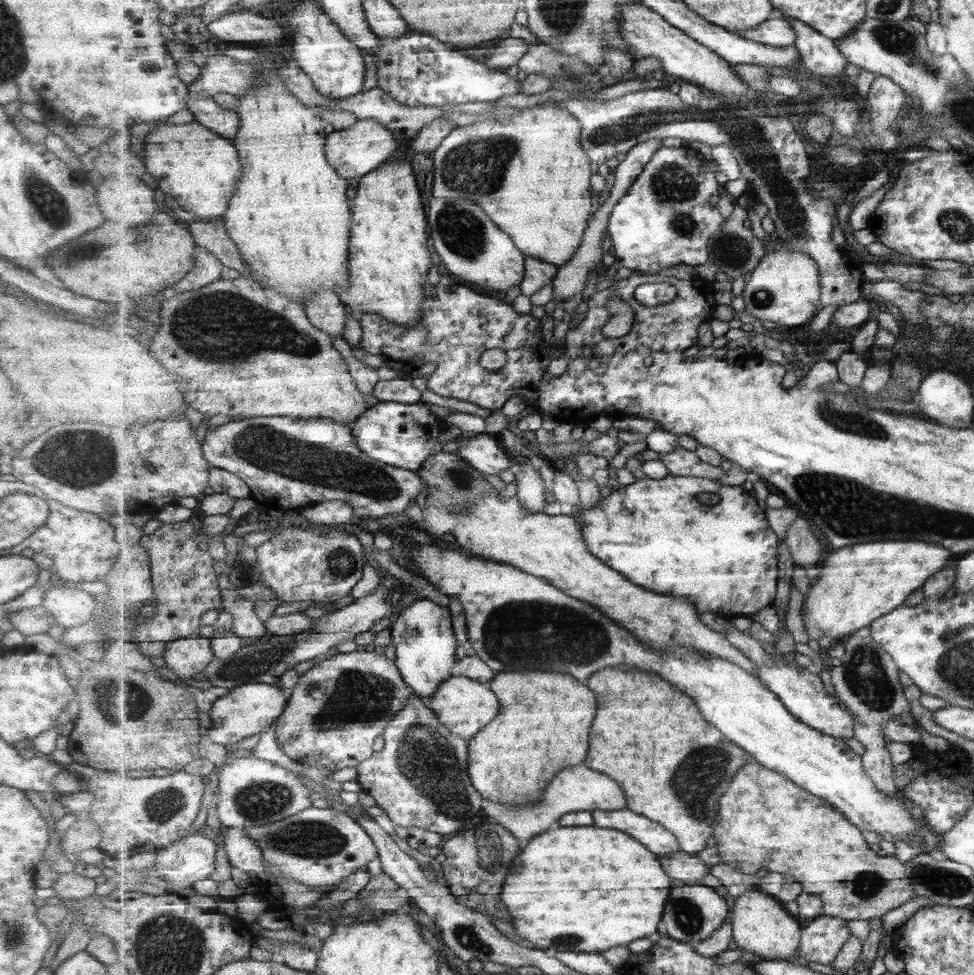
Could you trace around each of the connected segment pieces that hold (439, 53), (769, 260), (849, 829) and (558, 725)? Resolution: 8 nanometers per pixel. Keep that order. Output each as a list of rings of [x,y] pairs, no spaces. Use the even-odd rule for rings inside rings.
[[[410,30],[398,40],[380,39],[376,50],[378,87],[387,90],[404,106],[445,107],[465,102],[493,102],[503,96],[521,93],[523,80],[513,79],[505,70],[491,69],[477,58],[467,58],[451,50],[431,34]]]
[[[780,246],[768,253],[759,266],[746,277],[742,291],[745,311],[759,320],[770,320],[777,325],[803,326],[815,318],[822,300],[821,269],[809,254]]]
[[[752,758],[747,765],[743,766],[743,769],[739,769],[739,773],[735,774],[735,780],[731,781],[731,786],[727,789],[727,792],[723,794],[719,799],[719,816],[721,819],[717,821],[715,825],[715,838],[716,848],[720,853],[723,863],[733,867],[737,872],[743,874],[749,874],[749,876],[759,876],[761,872],[767,868],[769,872],[779,872],[779,874],[793,874],[793,876],[803,885],[804,892],[816,893],[823,900],[823,914],[827,916],[833,916],[835,918],[843,918],[845,920],[871,920],[874,918],[881,918],[884,914],[887,914],[889,910],[893,908],[899,908],[901,904],[905,904],[907,900],[911,900],[915,894],[915,886],[911,886],[911,878],[907,875],[905,862],[901,862],[895,858],[892,853],[879,856],[877,851],[871,850],[869,844],[865,842],[863,838],[863,831],[855,826],[850,819],[846,817],[839,809],[835,808],[829,801],[815,796],[815,794],[799,787],[797,783],[793,782],[789,777],[785,777],[781,773],[771,770],[763,764],[759,763],[757,759]]]
[[[549,669],[497,672],[497,676],[489,683],[489,687],[495,691],[495,694],[498,694],[501,702],[501,710],[499,718],[495,718],[495,722],[491,722],[491,726],[482,728],[476,735],[476,738],[468,742],[470,759],[468,771],[472,782],[475,788],[483,795],[484,800],[503,803],[505,805],[511,804],[511,802],[513,802],[513,804],[523,804],[529,803],[529,800],[537,800],[537,798],[539,798],[539,792],[555,778],[555,774],[557,774],[559,770],[563,770],[563,768],[567,768],[567,766],[583,764],[583,760],[587,758],[591,726],[593,726],[593,720],[595,720],[595,716],[597,716],[597,694],[595,694],[589,686],[581,684],[575,676],[561,671],[551,671]]]

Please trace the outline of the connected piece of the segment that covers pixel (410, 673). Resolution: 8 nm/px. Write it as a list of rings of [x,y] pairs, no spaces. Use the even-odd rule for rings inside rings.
[[[419,599],[403,610],[390,627],[396,649],[395,660],[405,682],[414,694],[423,699],[435,696],[439,685],[455,674],[458,661],[455,650],[459,642],[450,608],[433,600]]]

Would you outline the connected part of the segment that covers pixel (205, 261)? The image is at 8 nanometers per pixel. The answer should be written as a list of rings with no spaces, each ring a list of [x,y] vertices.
[[[198,247],[197,254],[194,255],[195,268],[187,274],[187,277],[179,281],[173,286],[173,290],[177,293],[197,290],[203,286],[207,286],[212,282],[221,279],[223,268],[225,265],[206,248]]]

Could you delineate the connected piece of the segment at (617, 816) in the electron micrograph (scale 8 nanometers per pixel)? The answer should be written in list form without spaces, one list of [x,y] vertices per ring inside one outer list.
[[[596,810],[593,818],[596,827],[623,830],[660,857],[683,850],[679,838],[671,830],[633,810]]]

